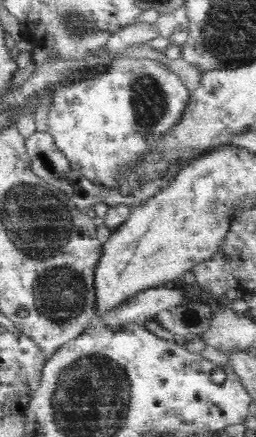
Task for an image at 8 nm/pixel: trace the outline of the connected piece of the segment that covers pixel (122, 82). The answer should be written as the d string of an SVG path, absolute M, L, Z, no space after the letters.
M126 55L115 57L108 67L96 77L63 83L54 91L48 115L48 132L54 137L57 147L66 155L73 170L97 185L117 188L114 180L139 157L147 153L175 123L179 123L190 97L181 78L163 63L153 59L134 59Z

